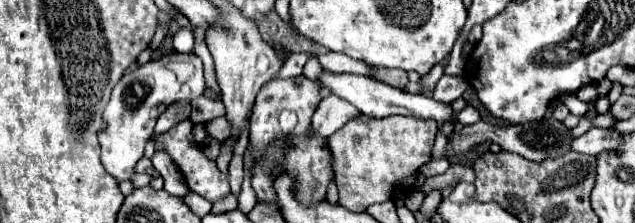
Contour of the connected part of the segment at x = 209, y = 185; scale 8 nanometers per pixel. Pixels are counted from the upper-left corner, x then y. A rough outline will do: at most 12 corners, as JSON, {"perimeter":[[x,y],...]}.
{"perimeter":[[190,118],[156,138],[192,192],[216,202],[228,174],[206,158]]}

